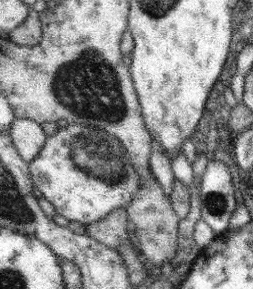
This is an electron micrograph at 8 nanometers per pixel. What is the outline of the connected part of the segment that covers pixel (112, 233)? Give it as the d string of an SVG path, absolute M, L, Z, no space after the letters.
M126 207L106 214L102 220L85 225L85 234L110 249L123 245L124 241L133 243L126 229L128 219Z

